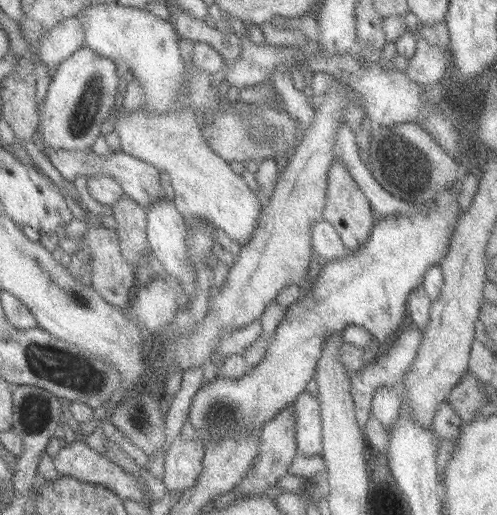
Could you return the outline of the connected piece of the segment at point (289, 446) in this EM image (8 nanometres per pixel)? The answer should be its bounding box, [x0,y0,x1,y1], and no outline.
[231,403,296,499]

